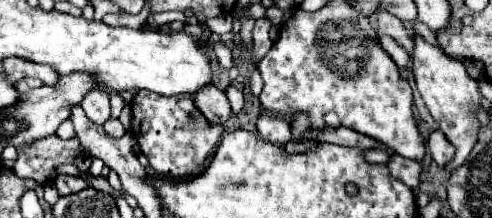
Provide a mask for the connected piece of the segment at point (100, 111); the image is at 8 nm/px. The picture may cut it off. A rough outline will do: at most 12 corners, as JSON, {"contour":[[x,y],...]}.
{"contour":[[92,90],[82,100],[86,116],[94,124],[110,118],[106,92]]}

